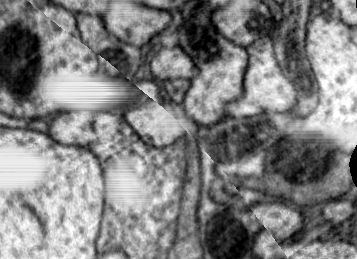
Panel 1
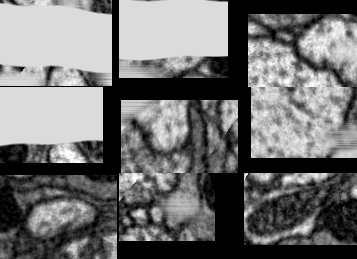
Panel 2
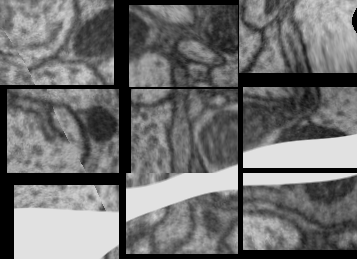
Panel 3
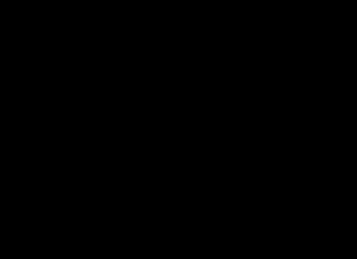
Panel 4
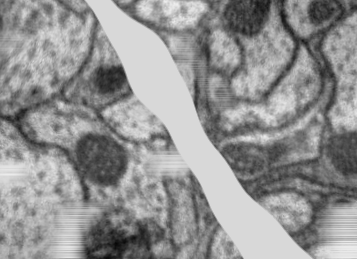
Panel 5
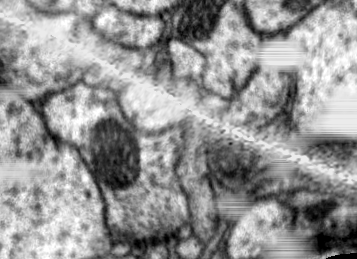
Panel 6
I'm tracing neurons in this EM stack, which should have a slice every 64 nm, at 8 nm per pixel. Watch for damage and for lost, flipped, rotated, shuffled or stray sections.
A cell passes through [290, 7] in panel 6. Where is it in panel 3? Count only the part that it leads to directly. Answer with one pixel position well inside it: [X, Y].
[265, 3]

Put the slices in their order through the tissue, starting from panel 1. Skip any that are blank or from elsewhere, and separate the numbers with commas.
1, 2, 3, 5, 6

